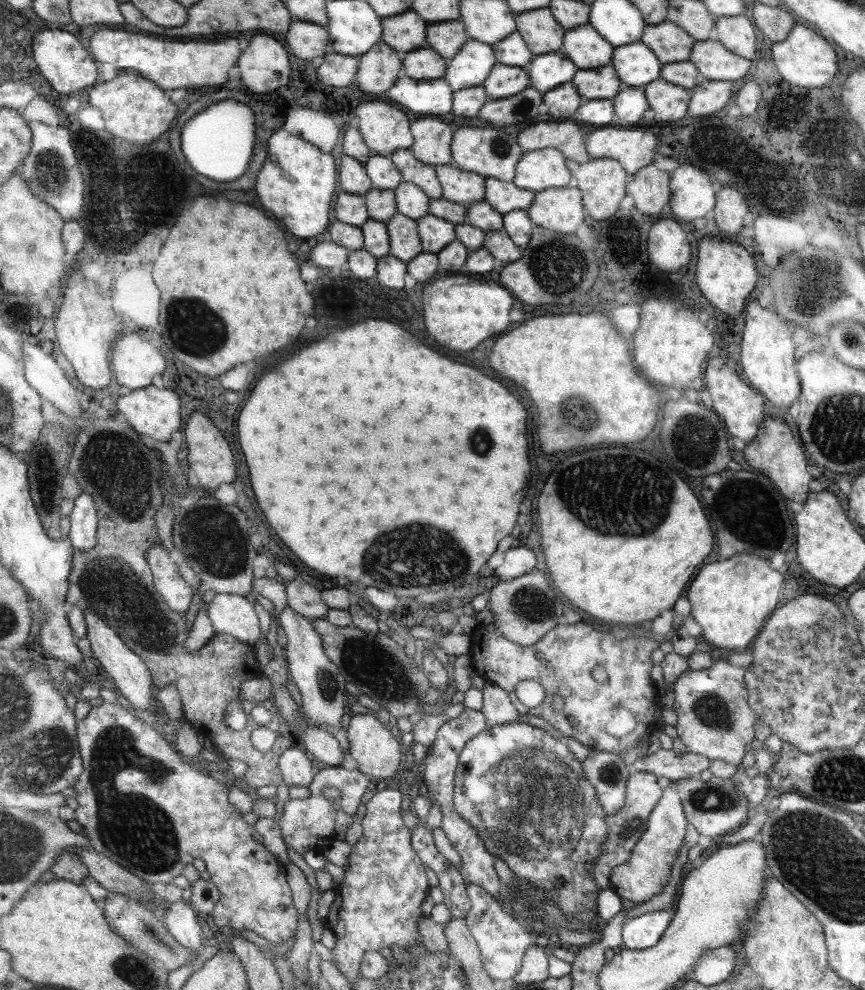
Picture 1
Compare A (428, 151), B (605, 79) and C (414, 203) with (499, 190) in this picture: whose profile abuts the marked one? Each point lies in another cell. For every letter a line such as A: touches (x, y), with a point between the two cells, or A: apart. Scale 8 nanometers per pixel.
A: apart
B: apart
C: apart

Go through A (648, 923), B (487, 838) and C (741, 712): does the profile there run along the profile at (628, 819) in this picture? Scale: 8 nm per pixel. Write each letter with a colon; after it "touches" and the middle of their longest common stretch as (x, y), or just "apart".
A: apart
B: touches (599, 854)
C: apart

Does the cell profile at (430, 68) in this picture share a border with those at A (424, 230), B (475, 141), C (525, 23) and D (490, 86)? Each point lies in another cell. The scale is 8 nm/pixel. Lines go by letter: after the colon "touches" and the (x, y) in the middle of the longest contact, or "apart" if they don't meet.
A: apart
B: apart
C: apart
D: apart

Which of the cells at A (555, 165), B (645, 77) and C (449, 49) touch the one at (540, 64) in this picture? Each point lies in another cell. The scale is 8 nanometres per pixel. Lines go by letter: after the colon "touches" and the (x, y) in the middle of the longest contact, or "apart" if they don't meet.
A: apart
B: apart
C: apart

